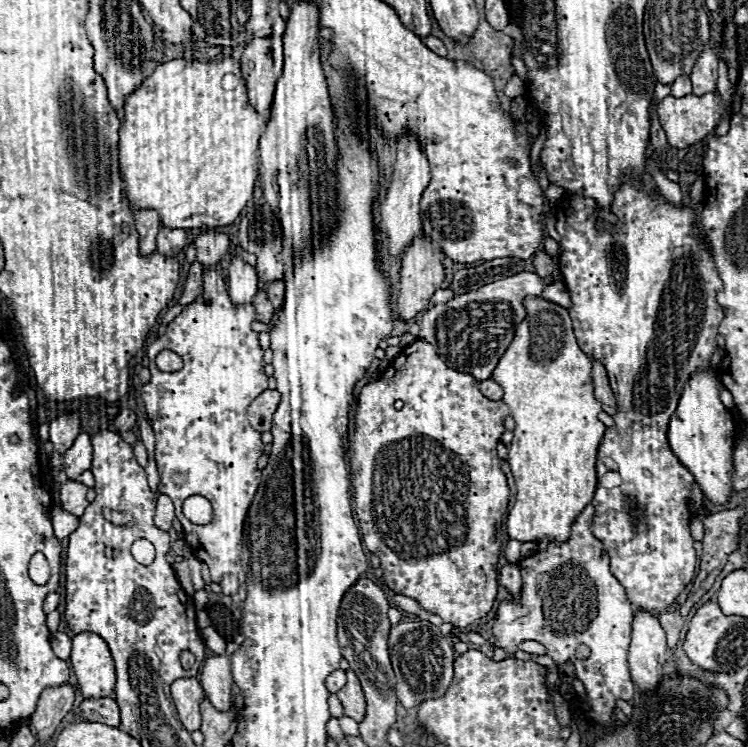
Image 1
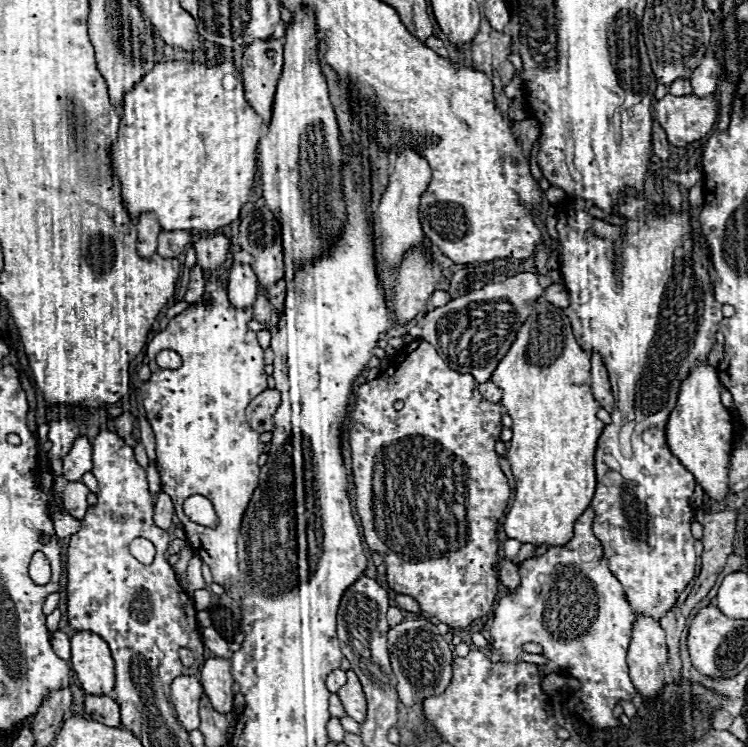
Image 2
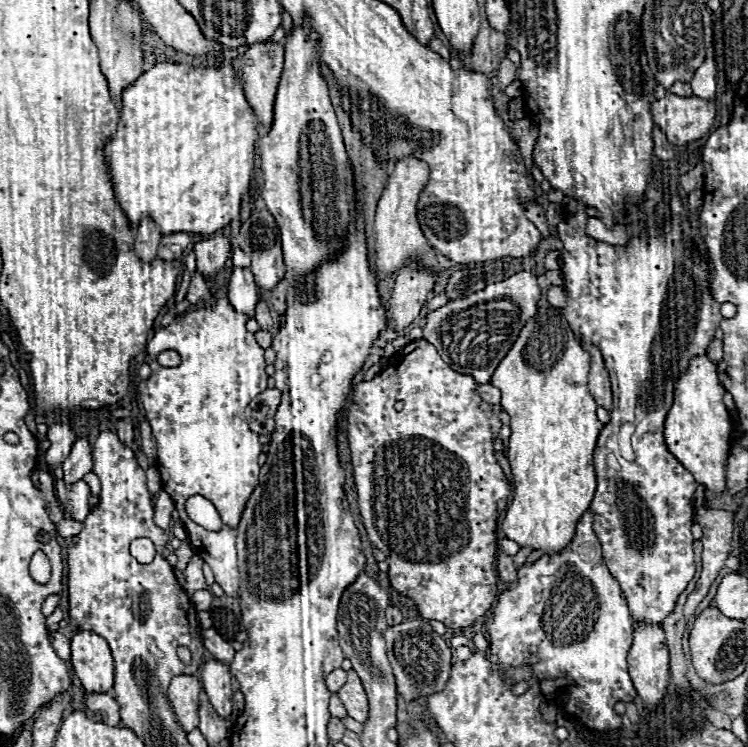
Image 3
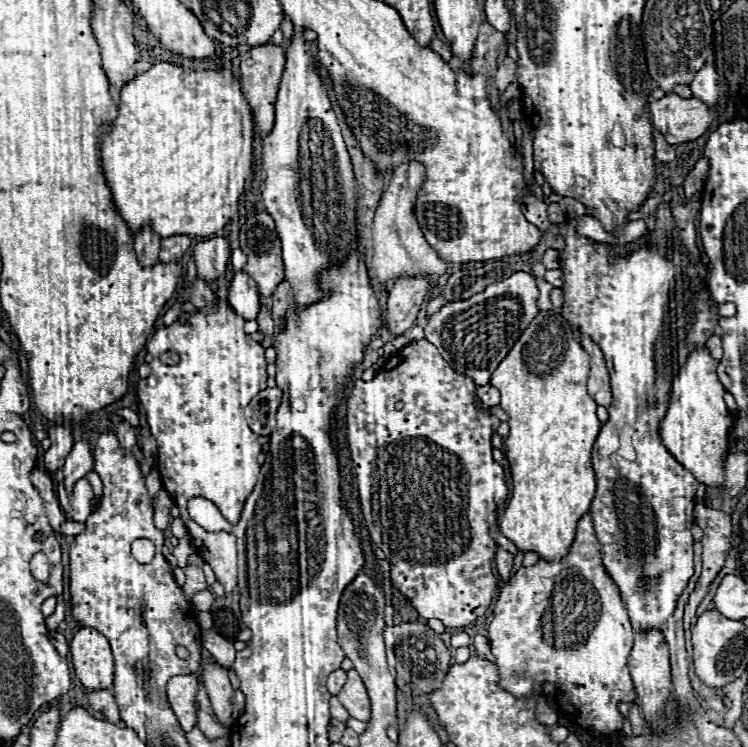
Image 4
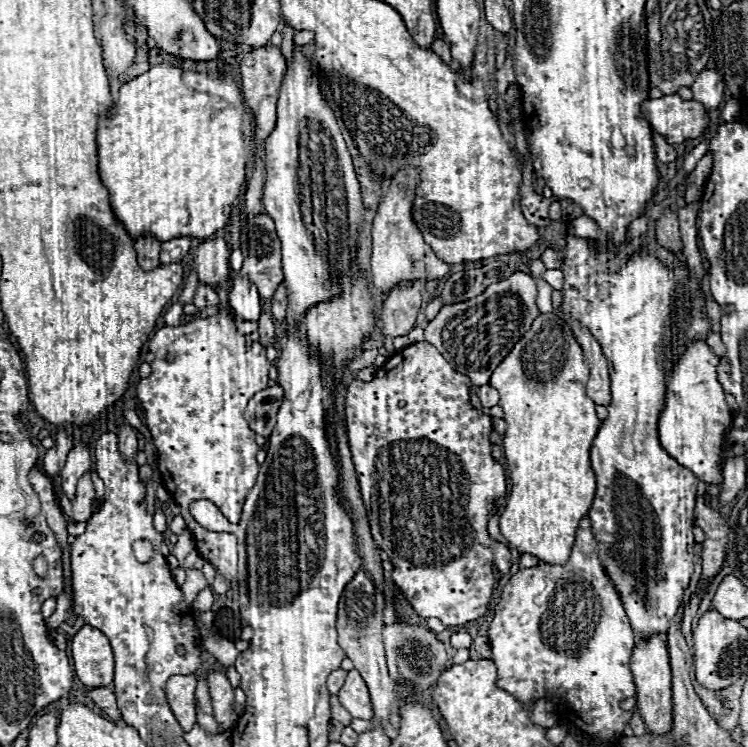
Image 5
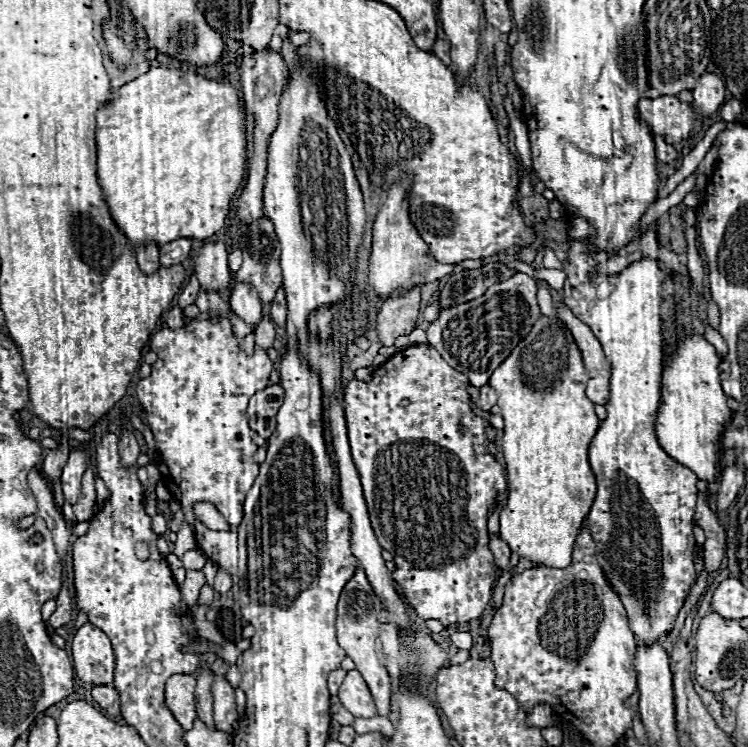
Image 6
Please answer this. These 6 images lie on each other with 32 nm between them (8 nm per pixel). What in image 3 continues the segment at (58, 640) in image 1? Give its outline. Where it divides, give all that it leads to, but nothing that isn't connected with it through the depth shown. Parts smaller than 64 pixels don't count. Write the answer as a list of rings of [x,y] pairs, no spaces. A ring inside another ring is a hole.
[[[54,632],[52,634],[52,644],[54,644],[54,650],[56,650],[56,654],[60,658],[64,658],[64,660],[70,658],[70,642],[68,642],[68,638],[64,634]]]

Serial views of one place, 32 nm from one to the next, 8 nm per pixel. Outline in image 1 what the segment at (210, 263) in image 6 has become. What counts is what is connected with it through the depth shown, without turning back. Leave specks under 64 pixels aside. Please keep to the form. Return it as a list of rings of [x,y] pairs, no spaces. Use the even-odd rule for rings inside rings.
[[[202,230],[202,234],[194,240],[196,246],[196,258],[206,268],[216,268],[218,262],[222,262],[224,254],[228,252],[230,240],[226,234],[218,234],[214,230]]]

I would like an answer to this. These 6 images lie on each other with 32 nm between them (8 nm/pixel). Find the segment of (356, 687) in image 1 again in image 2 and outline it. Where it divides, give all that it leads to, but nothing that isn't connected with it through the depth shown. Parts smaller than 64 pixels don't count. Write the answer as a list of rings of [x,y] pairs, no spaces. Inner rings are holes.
[[[348,670],[348,682],[344,684],[344,688],[340,688],[338,696],[344,704],[346,714],[362,724],[366,720],[366,696],[364,696],[358,676],[352,670]]]

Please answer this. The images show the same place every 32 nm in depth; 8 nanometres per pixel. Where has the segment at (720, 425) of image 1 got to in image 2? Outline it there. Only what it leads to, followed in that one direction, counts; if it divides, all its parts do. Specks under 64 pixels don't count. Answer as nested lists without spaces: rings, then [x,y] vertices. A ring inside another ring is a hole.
[[[700,360],[692,366],[688,376],[680,384],[676,406],[666,422],[666,442],[672,454],[682,466],[694,474],[696,482],[714,498],[724,500],[728,494],[728,464],[732,450],[732,418],[726,406],[720,402],[724,386],[718,380],[716,368],[708,360]]]

